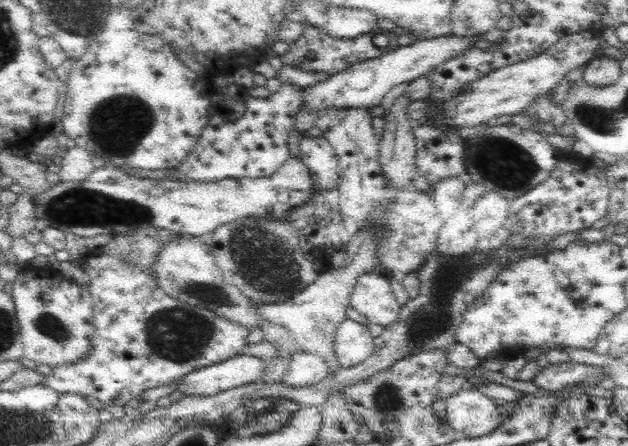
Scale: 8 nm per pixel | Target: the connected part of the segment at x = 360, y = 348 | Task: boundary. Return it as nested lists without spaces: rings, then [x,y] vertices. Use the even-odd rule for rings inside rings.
[[[352,313],[338,325],[333,342],[338,367],[348,369],[364,363],[374,352],[375,330]]]

